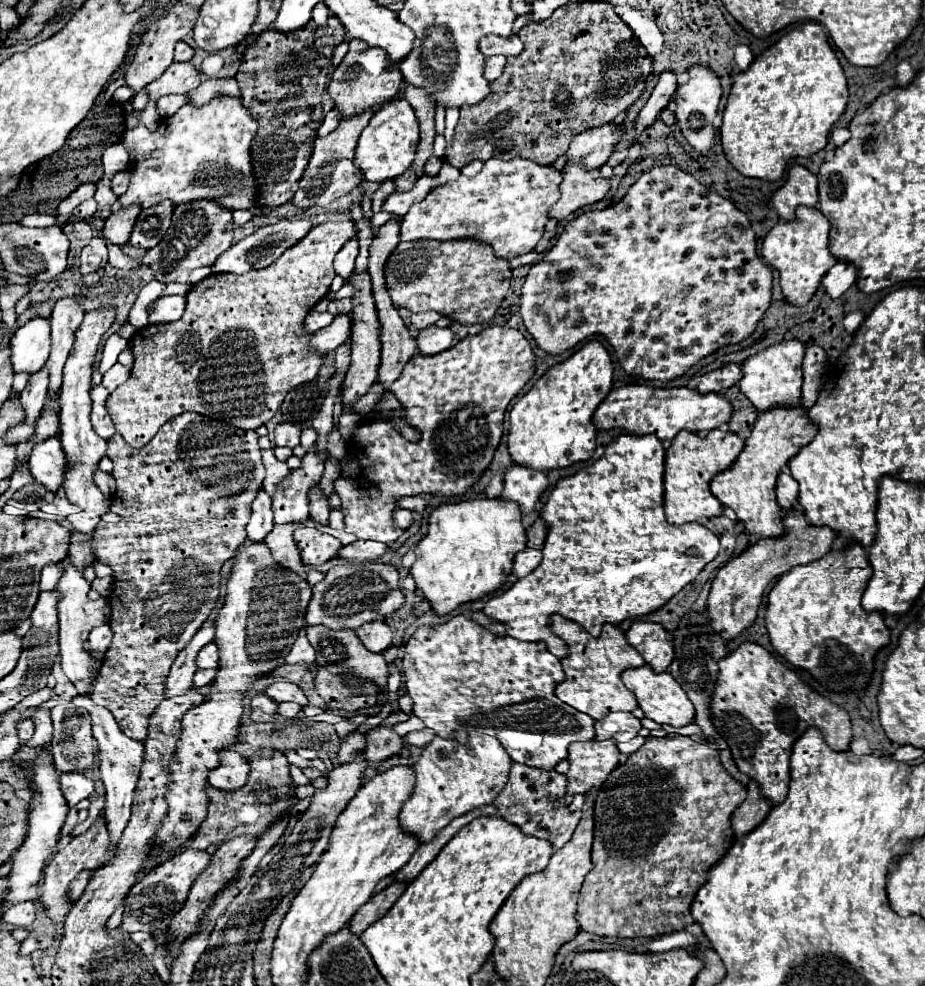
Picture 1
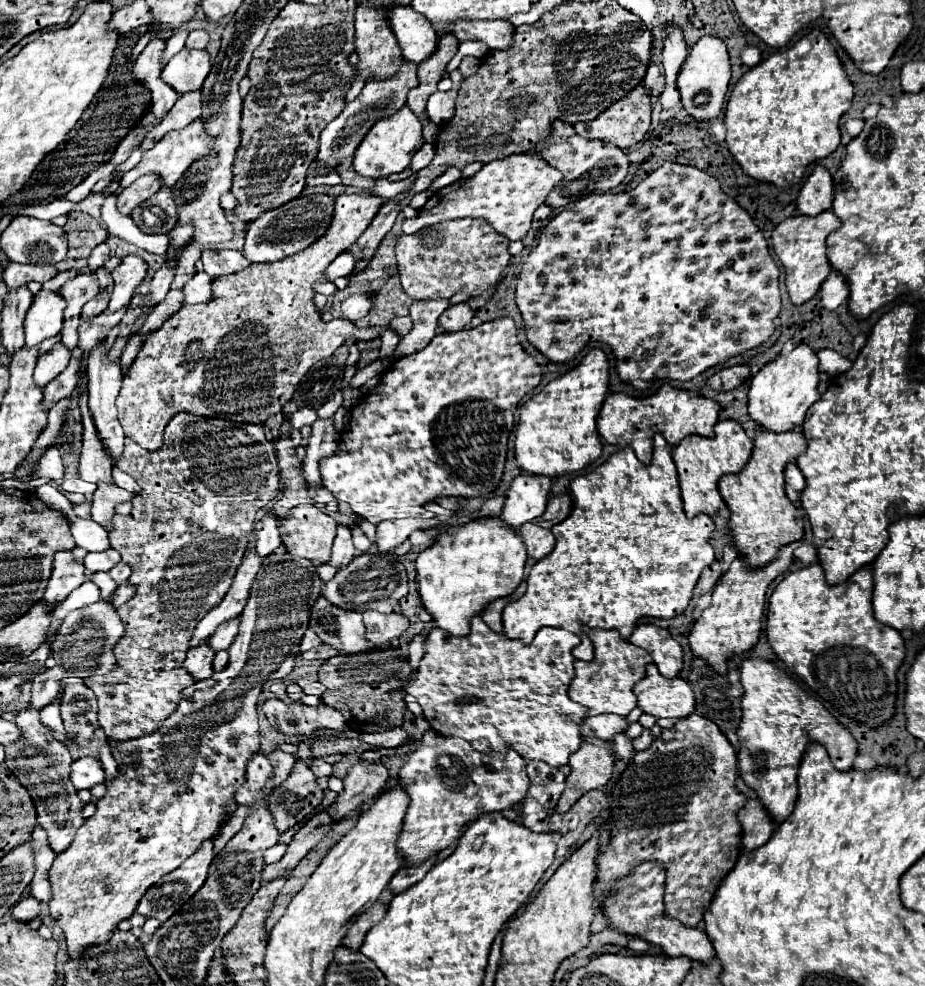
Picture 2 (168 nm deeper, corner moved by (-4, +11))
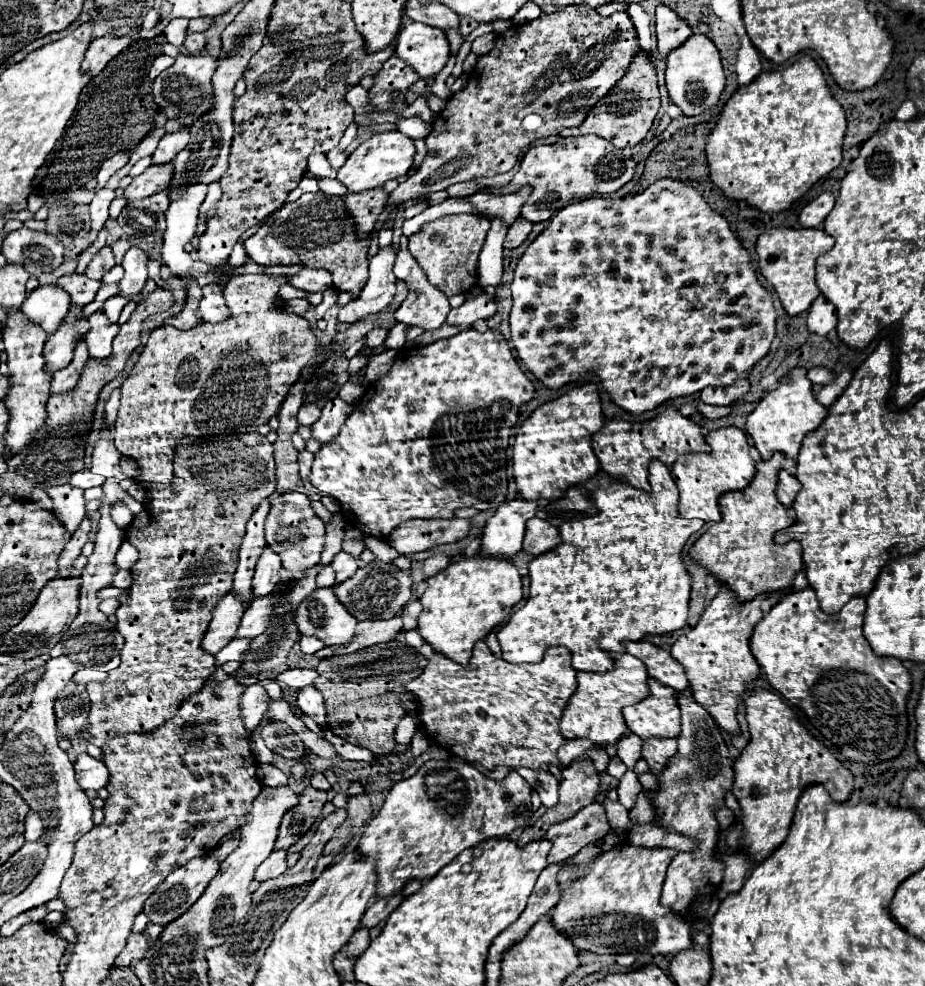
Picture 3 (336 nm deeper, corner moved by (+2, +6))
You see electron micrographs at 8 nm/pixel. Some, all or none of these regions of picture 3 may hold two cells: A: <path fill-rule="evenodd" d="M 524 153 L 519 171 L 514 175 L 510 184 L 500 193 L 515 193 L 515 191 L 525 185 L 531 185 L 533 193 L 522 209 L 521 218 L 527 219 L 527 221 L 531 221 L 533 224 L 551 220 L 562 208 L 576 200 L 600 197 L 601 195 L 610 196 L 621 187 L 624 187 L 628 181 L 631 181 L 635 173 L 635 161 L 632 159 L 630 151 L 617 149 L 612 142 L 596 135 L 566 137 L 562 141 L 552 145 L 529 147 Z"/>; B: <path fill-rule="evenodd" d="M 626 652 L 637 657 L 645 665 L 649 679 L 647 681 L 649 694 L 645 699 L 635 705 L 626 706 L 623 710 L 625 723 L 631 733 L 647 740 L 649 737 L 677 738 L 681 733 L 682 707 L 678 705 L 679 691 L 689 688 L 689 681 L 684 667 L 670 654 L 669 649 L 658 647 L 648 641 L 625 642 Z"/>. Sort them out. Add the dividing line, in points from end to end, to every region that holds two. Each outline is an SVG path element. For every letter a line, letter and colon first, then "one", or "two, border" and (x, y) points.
A: one
B: two, border (649, 677), (655, 678), (678, 692)

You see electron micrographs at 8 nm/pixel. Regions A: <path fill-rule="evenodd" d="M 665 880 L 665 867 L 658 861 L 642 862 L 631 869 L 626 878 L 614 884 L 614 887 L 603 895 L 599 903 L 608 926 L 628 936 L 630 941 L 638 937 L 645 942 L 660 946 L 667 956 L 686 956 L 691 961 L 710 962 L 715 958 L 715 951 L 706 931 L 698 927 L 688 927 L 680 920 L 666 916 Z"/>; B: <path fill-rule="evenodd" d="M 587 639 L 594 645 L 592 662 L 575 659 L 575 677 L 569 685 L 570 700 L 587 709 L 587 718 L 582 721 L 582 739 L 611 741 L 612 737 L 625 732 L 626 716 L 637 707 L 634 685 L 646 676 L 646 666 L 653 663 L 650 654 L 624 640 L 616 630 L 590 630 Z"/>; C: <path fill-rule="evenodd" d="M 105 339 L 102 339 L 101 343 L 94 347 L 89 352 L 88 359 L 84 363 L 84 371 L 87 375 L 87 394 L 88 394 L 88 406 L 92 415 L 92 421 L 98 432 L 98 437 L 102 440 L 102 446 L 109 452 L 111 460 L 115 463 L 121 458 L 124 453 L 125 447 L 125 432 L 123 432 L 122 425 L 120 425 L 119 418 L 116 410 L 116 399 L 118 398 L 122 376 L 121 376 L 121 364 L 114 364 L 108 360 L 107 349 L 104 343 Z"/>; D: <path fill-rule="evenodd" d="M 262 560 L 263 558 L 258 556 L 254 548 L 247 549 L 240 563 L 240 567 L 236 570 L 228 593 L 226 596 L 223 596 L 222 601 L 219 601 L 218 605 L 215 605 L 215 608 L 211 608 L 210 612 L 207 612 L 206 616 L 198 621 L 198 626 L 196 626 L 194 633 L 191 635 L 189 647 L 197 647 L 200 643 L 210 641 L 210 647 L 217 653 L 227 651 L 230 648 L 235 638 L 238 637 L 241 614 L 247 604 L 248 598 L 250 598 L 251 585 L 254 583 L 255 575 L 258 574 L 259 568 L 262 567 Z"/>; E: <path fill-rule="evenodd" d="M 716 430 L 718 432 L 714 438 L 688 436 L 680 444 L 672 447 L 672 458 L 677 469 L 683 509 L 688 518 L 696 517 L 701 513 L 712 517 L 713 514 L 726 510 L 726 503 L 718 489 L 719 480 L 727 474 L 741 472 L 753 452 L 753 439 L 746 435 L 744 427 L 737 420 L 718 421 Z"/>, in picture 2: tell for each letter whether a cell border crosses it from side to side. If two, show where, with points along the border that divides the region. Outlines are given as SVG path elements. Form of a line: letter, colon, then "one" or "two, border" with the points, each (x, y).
A: one
B: two, border (587, 717), (609, 712), (625, 717)
C: one
D: two, border (240, 616), (238, 615), (223, 622), (213, 632), (209, 640)
E: one

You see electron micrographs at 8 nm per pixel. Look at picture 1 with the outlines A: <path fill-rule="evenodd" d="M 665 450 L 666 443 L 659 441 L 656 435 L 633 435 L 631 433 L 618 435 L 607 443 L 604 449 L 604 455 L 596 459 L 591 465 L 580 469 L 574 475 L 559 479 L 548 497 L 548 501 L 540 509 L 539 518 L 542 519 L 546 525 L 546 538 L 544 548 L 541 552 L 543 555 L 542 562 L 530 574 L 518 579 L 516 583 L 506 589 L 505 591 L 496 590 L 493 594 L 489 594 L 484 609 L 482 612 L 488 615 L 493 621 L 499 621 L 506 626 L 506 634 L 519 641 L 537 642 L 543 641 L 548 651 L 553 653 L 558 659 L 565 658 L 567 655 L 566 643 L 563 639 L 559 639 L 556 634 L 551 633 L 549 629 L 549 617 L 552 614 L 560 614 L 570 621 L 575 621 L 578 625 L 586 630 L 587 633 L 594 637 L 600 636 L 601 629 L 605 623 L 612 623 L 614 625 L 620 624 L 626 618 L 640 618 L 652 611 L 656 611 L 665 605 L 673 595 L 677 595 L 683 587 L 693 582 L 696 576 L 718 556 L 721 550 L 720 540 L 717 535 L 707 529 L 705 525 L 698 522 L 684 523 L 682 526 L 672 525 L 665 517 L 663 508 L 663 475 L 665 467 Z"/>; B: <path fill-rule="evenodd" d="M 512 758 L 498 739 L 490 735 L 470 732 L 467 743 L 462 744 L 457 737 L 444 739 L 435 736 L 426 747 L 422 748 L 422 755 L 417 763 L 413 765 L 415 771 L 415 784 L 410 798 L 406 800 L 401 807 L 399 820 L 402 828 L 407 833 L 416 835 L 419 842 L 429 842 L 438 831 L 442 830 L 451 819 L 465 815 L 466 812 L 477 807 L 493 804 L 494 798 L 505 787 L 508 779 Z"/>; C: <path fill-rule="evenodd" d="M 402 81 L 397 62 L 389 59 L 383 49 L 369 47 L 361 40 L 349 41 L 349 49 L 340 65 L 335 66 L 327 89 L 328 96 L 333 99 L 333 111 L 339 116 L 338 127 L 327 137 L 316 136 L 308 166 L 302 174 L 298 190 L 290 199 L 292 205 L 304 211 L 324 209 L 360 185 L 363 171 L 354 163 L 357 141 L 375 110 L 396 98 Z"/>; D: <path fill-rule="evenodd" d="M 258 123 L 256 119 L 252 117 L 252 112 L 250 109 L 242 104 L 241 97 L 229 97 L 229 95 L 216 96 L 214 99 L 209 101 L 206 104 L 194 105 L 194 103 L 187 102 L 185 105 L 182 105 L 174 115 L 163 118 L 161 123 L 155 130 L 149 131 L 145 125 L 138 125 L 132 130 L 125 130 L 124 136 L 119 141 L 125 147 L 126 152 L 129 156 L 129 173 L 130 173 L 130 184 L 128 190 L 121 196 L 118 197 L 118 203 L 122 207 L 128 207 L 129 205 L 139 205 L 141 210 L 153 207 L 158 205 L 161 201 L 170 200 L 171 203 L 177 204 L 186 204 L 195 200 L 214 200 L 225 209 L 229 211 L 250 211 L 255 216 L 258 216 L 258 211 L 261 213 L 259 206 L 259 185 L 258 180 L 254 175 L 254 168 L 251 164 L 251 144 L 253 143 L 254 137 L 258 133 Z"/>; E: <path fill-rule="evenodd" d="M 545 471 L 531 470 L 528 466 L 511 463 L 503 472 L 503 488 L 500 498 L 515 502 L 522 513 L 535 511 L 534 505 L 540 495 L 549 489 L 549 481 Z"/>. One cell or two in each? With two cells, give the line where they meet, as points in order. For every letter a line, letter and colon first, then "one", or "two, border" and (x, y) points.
A: one
B: one
C: two, border (374, 110), (364, 110), (339, 122)
D: one
E: one

